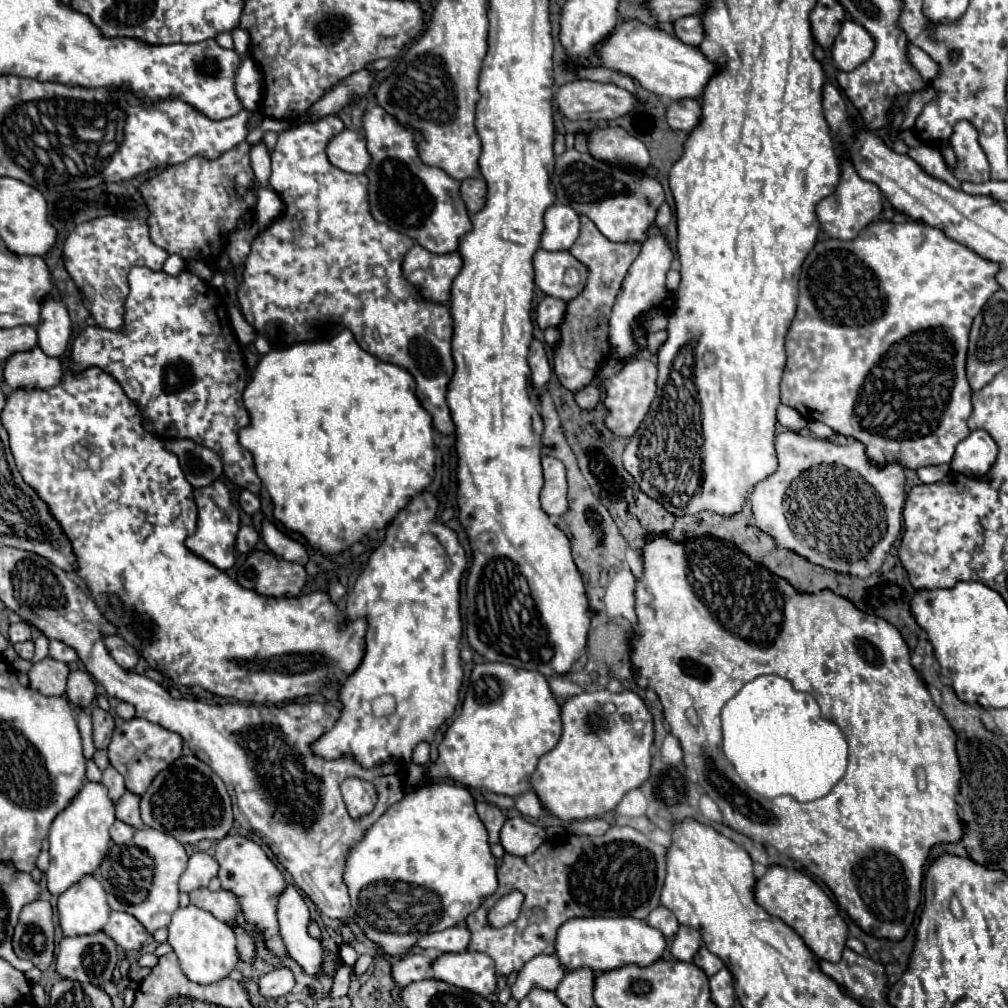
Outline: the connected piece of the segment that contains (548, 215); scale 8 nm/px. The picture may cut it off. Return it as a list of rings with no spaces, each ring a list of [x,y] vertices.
[[[552,204],[544,212],[544,230],[540,246],[544,250],[568,250],[578,238],[578,214],[564,204]]]

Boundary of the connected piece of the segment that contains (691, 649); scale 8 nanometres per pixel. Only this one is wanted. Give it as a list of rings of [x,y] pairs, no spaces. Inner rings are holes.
[[[662,532],[658,536],[654,536],[652,540],[646,540],[646,544],[642,548],[642,576],[636,580],[634,598],[636,598],[636,616],[638,616],[638,634],[632,634],[632,640],[630,640],[630,660],[632,660],[632,672],[636,676],[634,680],[640,688],[642,688],[642,684],[646,684],[646,688],[652,688],[658,694],[658,698],[664,706],[664,718],[670,726],[670,732],[680,740],[680,746],[684,750],[684,764],[698,774],[698,784],[718,804],[718,808],[722,812],[722,822],[726,826],[730,826],[732,830],[748,836],[754,842],[760,842],[764,846],[772,846],[776,852],[790,856],[794,860],[800,860],[810,874],[818,876],[832,890],[840,908],[846,910],[848,916],[852,920],[856,920],[856,924],[864,932],[874,934],[878,938],[900,940],[906,934],[908,926],[912,924],[914,912],[921,903],[922,868],[924,868],[930,846],[936,842],[956,842],[958,838],[962,838],[962,824],[960,824],[960,818],[956,812],[958,804],[954,800],[958,794],[958,778],[960,778],[958,756],[954,750],[954,730],[950,728],[950,724],[946,722],[942,712],[934,706],[926,684],[920,680],[920,676],[912,668],[910,652],[908,652],[908,646],[902,640],[900,632],[890,622],[886,622],[878,616],[860,612],[848,598],[838,596],[832,590],[822,590],[816,594],[798,592],[786,578],[776,576],[766,566],[752,560],[748,554],[740,552],[734,546],[728,546],[724,540],[718,540],[710,534],[686,538],[684,542],[678,542],[678,540],[670,538],[666,532]],[[762,674],[778,674],[778,676],[790,680],[796,690],[810,692],[814,696],[814,700],[818,702],[818,706],[822,708],[822,716],[830,718],[832,722],[842,726],[842,732],[846,734],[846,740],[850,746],[848,770],[846,770],[844,778],[832,788],[832,792],[826,794],[824,798],[818,798],[818,800],[806,802],[806,804],[800,804],[790,796],[778,796],[774,800],[766,800],[758,794],[752,794],[752,790],[734,772],[732,762],[722,756],[724,752],[722,752],[722,732],[720,732],[720,710],[746,682],[758,678]],[[918,766],[924,772],[924,788],[918,786],[918,778],[916,778]]]

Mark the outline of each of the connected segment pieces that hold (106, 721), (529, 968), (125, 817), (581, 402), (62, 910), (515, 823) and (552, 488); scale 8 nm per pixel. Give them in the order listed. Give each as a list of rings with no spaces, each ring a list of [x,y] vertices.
[[[96,706],[96,708],[92,708],[92,720],[94,720],[94,746],[108,748],[110,738],[112,738],[114,728],[116,728],[114,718],[110,716],[110,712]]]
[[[554,954],[550,956],[536,956],[522,970],[518,972],[518,978],[512,986],[512,996],[516,1000],[522,1000],[532,986],[544,988],[544,990],[556,990],[558,984],[564,978],[564,970]]]
[[[126,790],[122,794],[122,798],[118,800],[118,804],[116,804],[116,818],[130,824],[130,826],[134,826],[134,828],[142,828],[144,822],[140,818],[138,804],[140,804],[140,798],[134,792]]]
[[[592,382],[590,386],[586,386],[582,392],[576,394],[576,402],[580,408],[584,410],[594,410],[600,402],[602,402],[602,390],[598,388],[596,382]]]
[[[92,874],[82,876],[58,896],[58,918],[66,936],[104,930],[110,916],[106,890]]]
[[[508,818],[500,830],[500,844],[508,854],[532,854],[546,840],[546,830],[524,818]]]
[[[544,456],[542,458],[542,470],[544,470],[544,488],[540,494],[542,510],[548,516],[562,516],[568,510],[564,466],[558,458]]]

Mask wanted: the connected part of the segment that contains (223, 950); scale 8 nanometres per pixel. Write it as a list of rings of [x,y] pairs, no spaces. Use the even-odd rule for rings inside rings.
[[[190,904],[186,908],[178,908],[172,914],[172,922],[168,926],[168,944],[176,952],[182,972],[198,984],[210,984],[218,982],[228,976],[230,970],[234,970],[238,962],[236,952],[236,936],[224,922],[216,920],[210,912]]]

